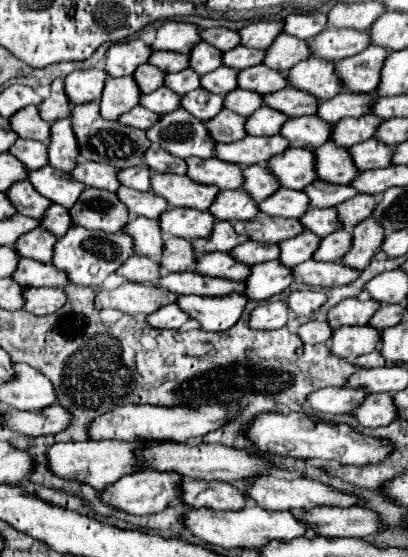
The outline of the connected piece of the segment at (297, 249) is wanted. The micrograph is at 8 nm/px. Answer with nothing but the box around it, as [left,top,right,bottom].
[279,232,321,268]

